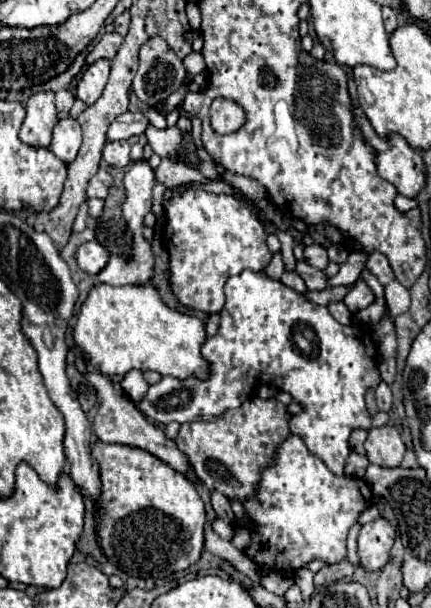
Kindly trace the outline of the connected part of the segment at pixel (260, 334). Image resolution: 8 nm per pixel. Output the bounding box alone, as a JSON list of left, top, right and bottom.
[137,269,389,475]

